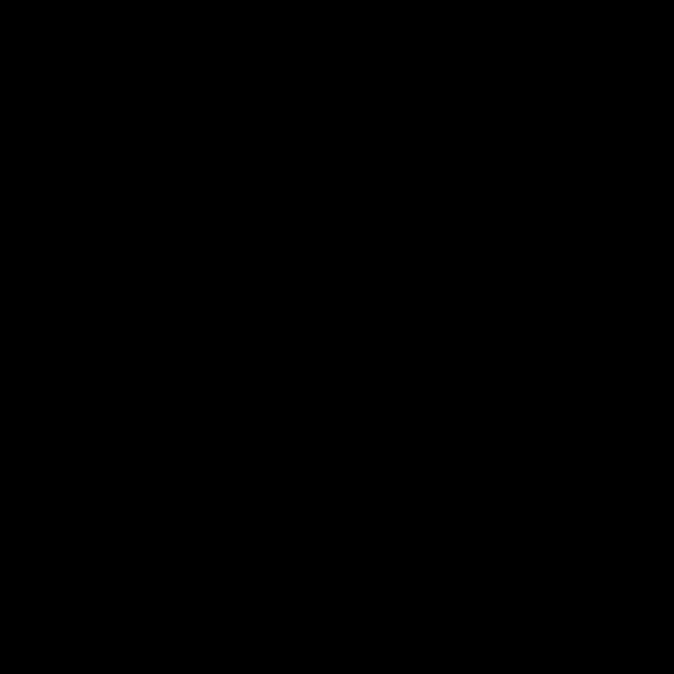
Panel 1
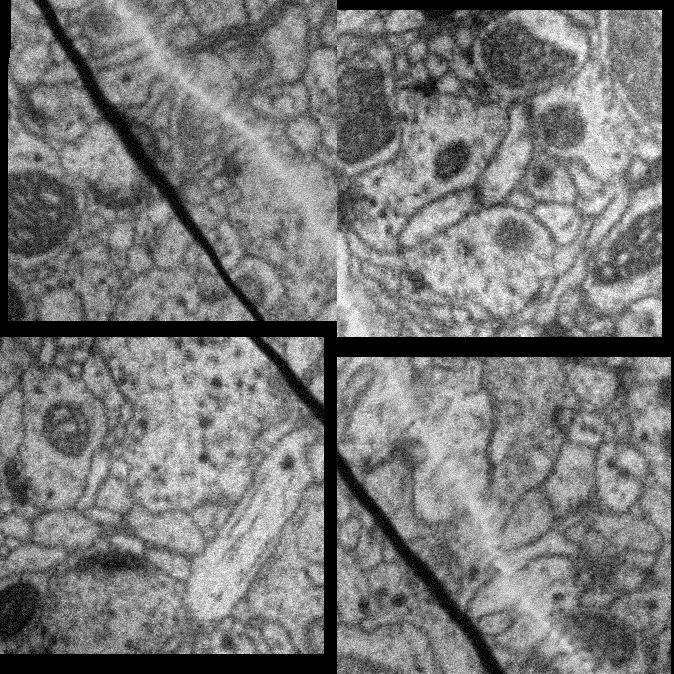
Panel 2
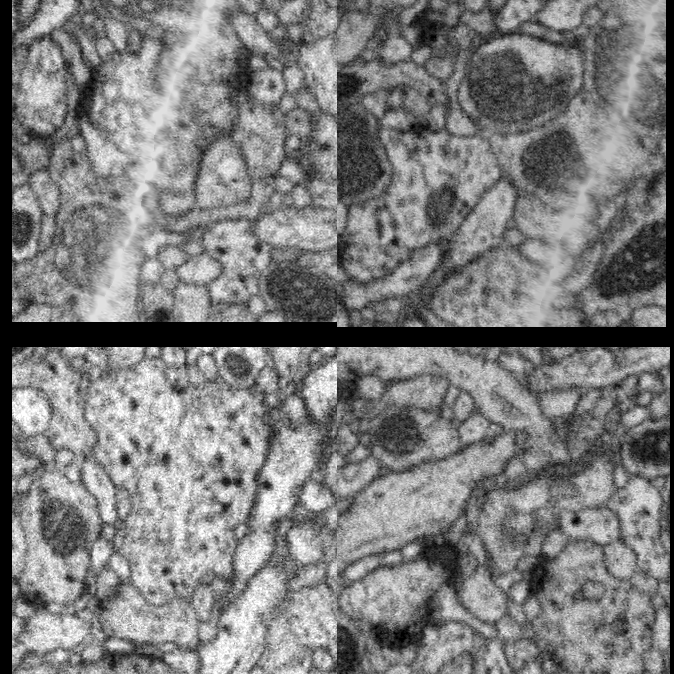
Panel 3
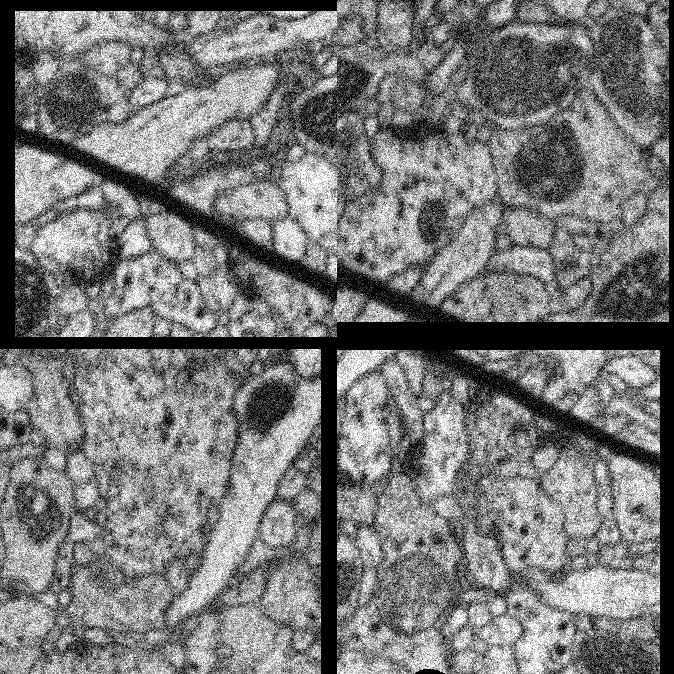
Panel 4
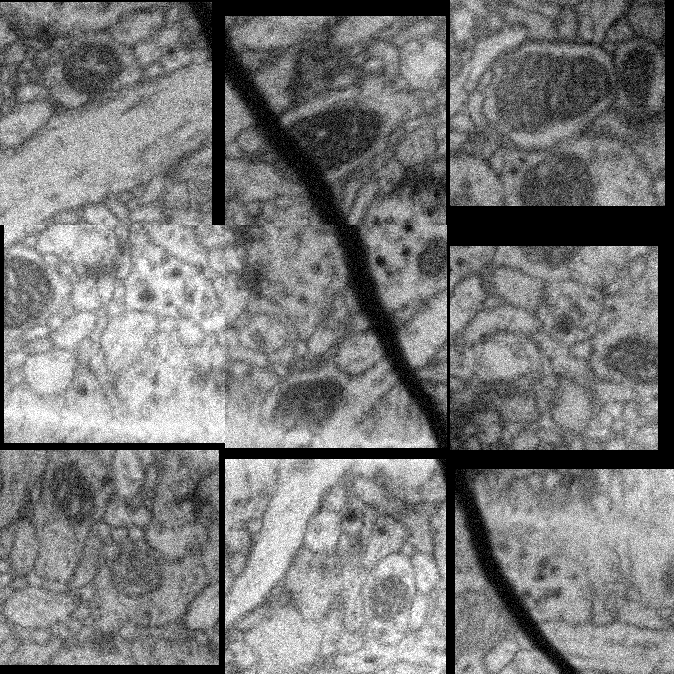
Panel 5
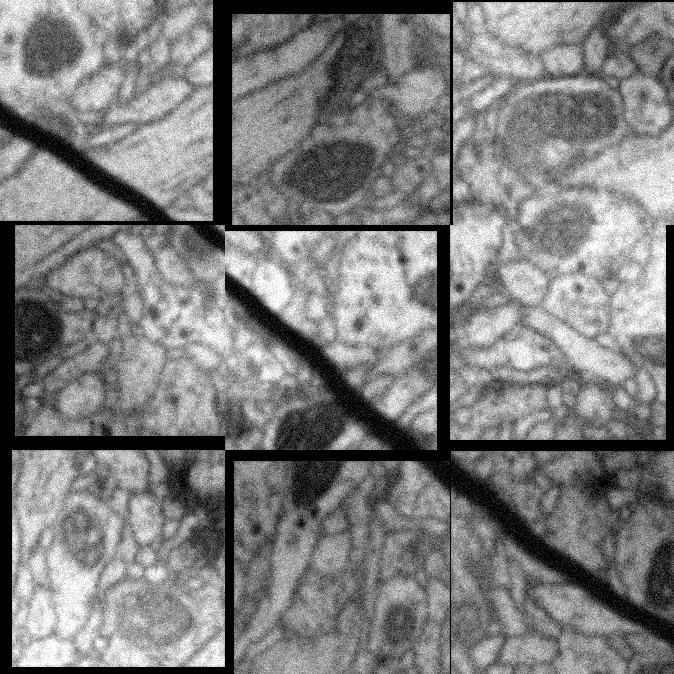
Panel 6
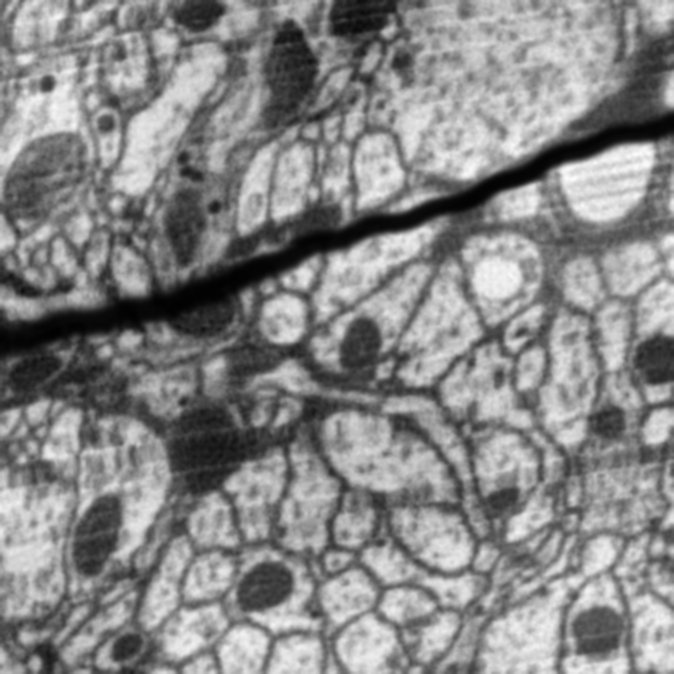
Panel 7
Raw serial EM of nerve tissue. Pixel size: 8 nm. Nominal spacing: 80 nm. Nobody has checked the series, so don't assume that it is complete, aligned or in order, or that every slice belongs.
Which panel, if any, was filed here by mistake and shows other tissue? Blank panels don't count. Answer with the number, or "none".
7

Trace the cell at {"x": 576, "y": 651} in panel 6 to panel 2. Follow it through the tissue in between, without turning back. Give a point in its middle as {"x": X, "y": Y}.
{"x": 548, "y": 584}

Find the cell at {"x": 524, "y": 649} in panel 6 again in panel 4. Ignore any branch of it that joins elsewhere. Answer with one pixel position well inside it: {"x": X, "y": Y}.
{"x": 507, "y": 631}

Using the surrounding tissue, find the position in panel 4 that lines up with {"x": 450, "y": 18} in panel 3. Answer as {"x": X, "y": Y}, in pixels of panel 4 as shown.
{"x": 453, "y": 11}

